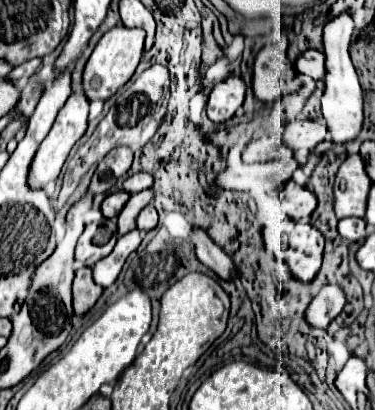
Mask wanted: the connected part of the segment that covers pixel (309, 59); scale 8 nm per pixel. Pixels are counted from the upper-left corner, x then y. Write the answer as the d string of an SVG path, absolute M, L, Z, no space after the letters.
M305 50L297 58L295 68L301 74L311 76L313 80L321 80L321 78L325 78L325 54L319 52L319 50Z

